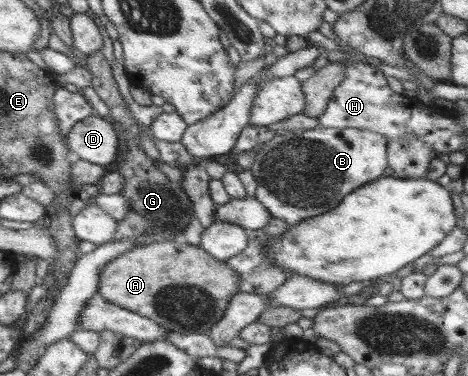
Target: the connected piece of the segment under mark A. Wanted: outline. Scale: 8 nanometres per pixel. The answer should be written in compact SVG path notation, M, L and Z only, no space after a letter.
M176 239L138 244L108 260L98 276L98 293L110 303L152 319L168 331L176 331L182 335L207 334L224 316L224 310L228 309L231 296L240 292L238 280L240 280L238 275L224 261L214 259L213 255L206 253L201 247L188 245L185 241Z

